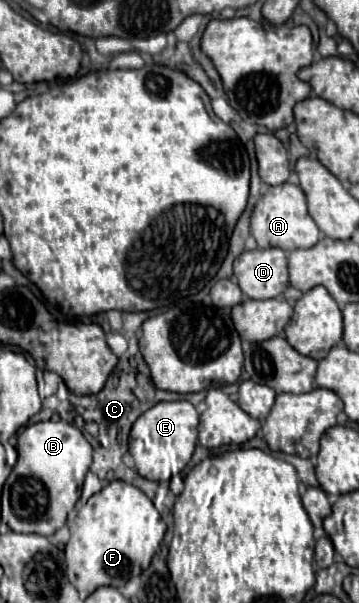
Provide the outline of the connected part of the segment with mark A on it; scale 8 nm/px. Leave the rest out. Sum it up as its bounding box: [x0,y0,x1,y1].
[251,183,319,251]

